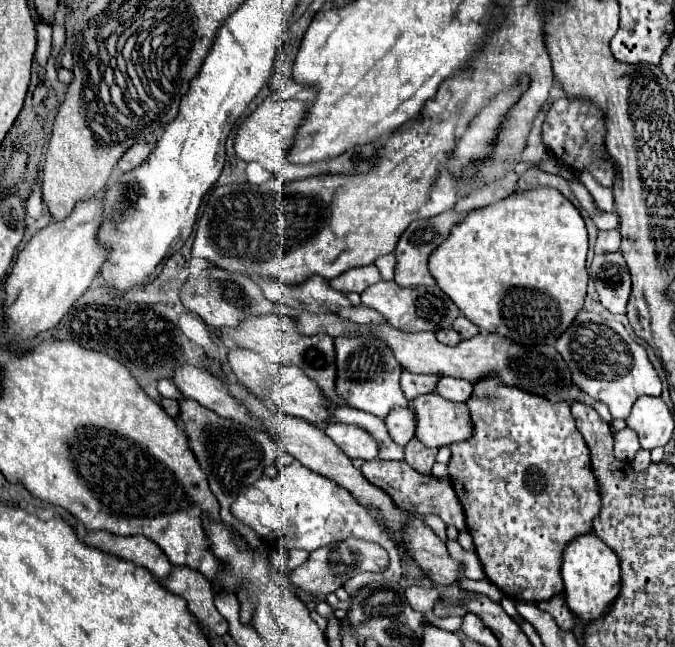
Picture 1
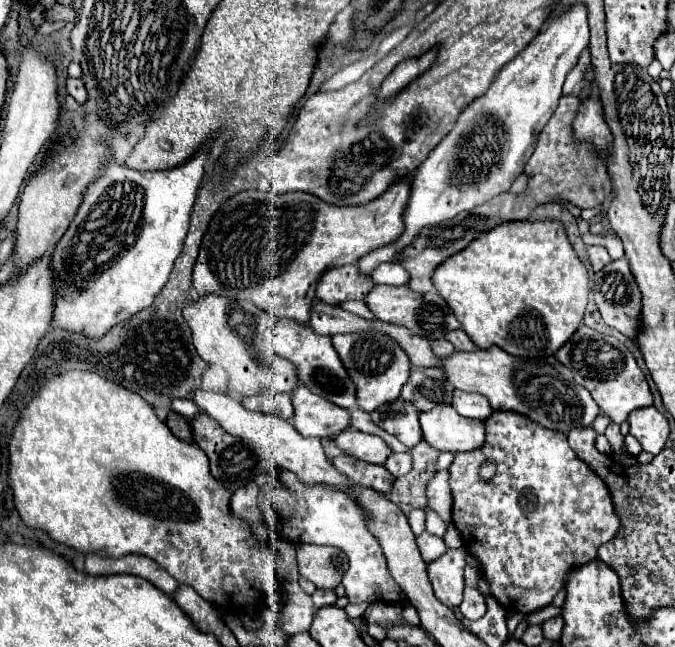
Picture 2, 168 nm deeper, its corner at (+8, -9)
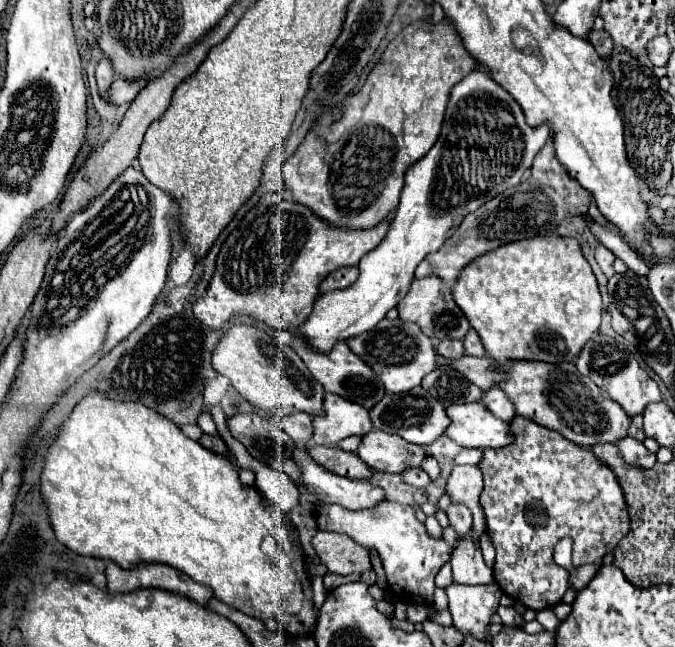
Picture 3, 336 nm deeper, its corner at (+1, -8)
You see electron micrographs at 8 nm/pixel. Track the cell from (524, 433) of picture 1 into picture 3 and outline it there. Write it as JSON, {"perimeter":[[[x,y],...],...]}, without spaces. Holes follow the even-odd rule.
{"perimeter":[[[515,416],[509,426],[513,434],[513,442],[509,446],[483,450],[479,468],[485,478],[485,488],[481,492],[479,504],[487,518],[487,534],[497,552],[493,566],[495,582],[517,604],[523,604],[531,610],[545,610],[557,606],[569,588],[569,572],[557,566],[553,560],[555,544],[569,536],[573,538],[573,566],[601,566],[605,554],[613,552],[619,540],[627,536],[629,514],[615,474],[609,466],[595,460],[589,448],[571,444],[571,440],[563,438],[559,432],[543,428],[523,416]]]}

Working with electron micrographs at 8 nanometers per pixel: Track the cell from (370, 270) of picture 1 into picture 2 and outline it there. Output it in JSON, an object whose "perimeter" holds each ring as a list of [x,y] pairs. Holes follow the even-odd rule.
{"perimeter":[[[354,265],[328,269],[316,285],[316,299],[328,305],[340,305],[348,299],[364,299],[374,283],[362,275]]]}

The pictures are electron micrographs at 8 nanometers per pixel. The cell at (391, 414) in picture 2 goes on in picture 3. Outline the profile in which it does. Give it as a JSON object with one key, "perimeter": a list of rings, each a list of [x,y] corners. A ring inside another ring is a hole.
{"perimeter":[[[421,386],[401,394],[387,394],[379,404],[375,404],[375,408],[369,410],[369,416],[371,416],[373,428],[383,430],[387,434],[397,434],[407,442],[413,442],[419,446],[427,446],[433,440],[437,440],[451,422],[445,414],[445,408],[439,404],[439,400],[435,400]]]}

